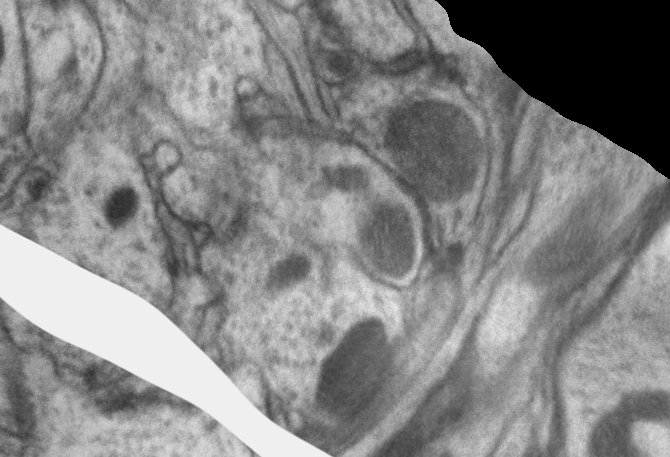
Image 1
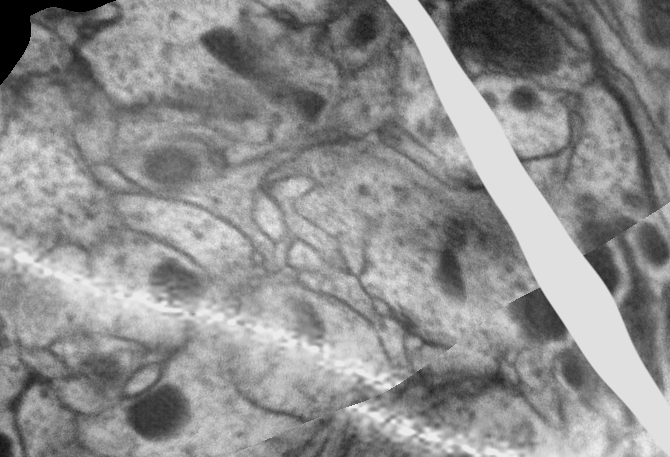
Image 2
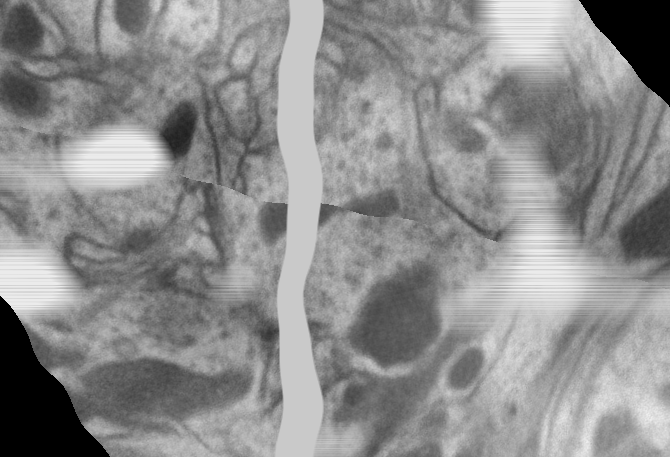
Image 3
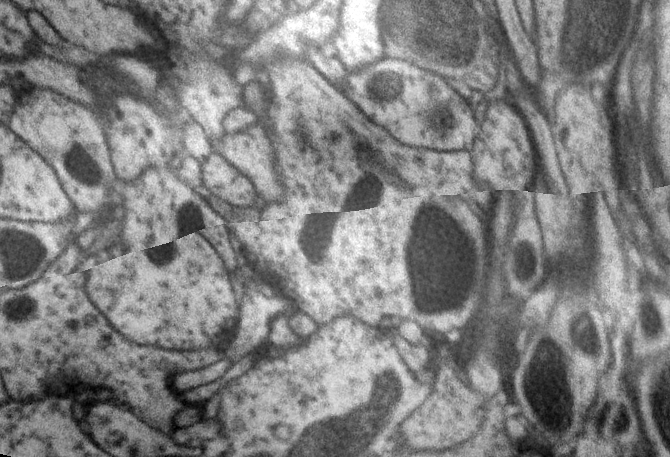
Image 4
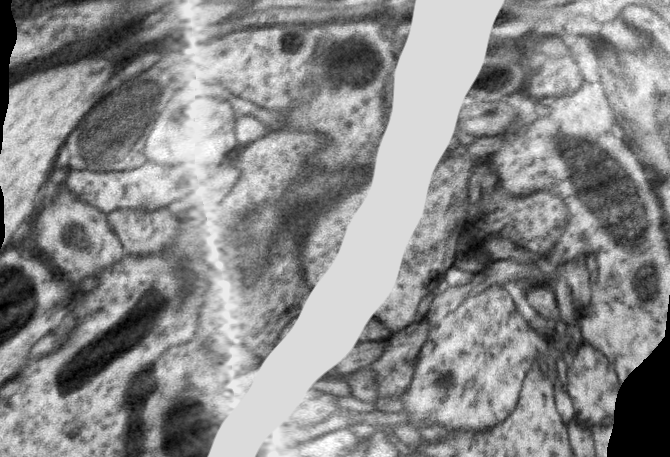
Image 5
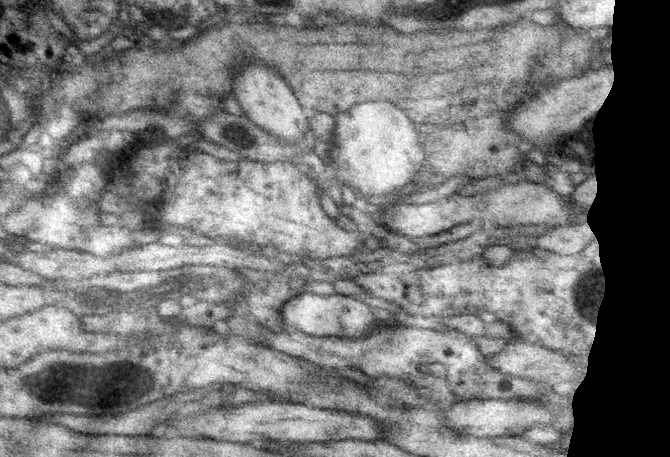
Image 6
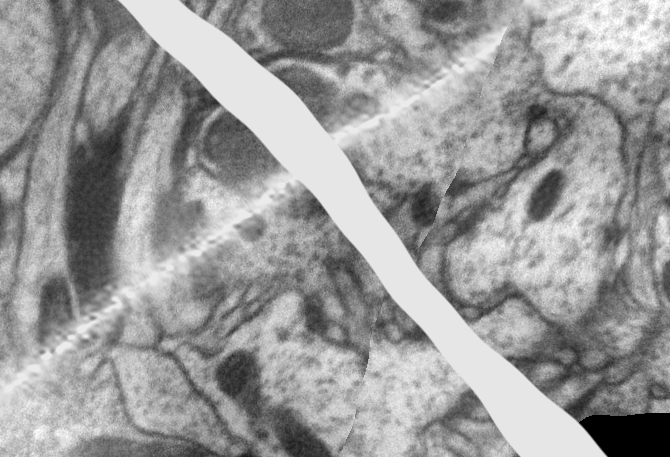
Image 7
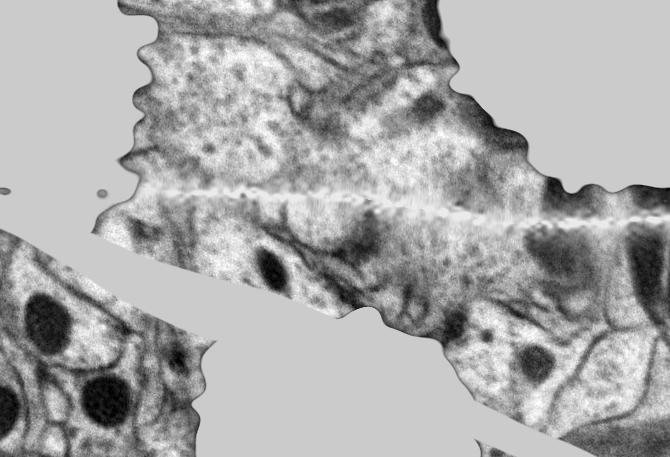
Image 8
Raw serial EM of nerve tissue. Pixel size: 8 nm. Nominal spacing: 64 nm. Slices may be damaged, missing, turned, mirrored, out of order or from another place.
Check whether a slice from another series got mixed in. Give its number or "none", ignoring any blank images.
6

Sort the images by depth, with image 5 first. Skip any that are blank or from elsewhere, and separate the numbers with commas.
5, 2, 3, 4, 1, 8, 7

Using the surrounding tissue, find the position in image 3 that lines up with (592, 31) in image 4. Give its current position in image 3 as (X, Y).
(667, 225)

